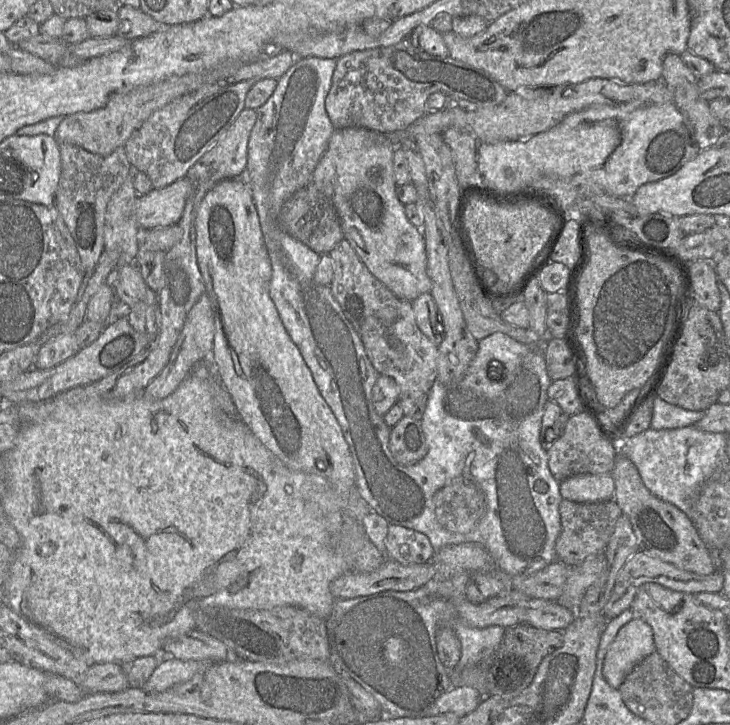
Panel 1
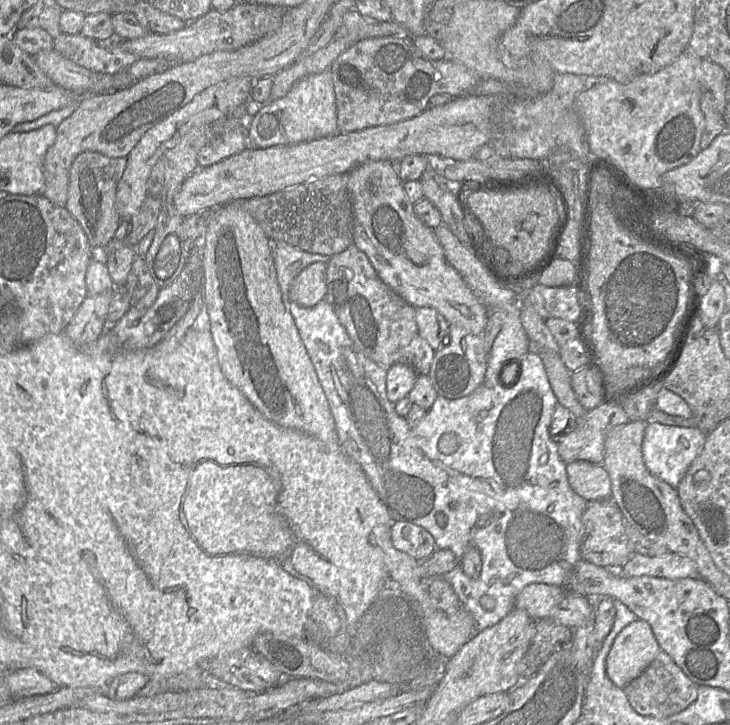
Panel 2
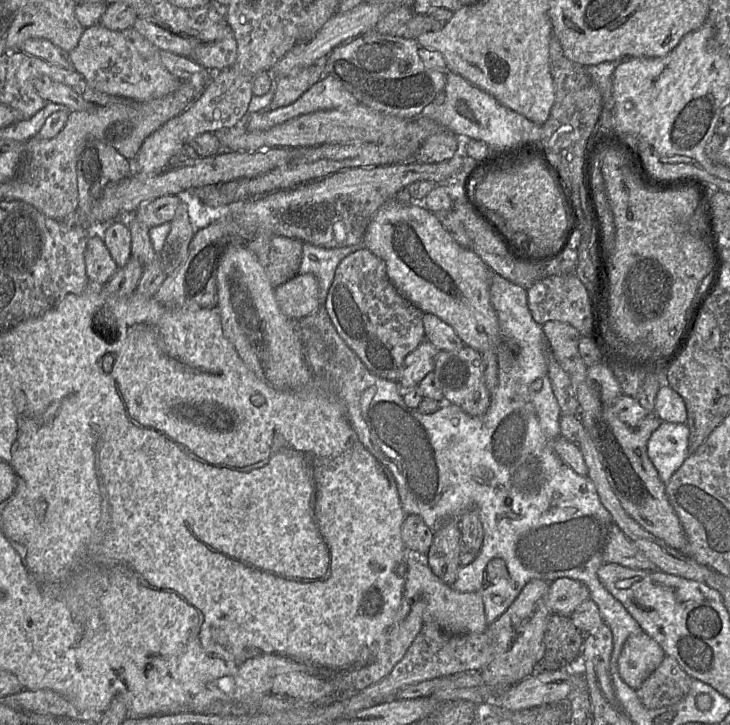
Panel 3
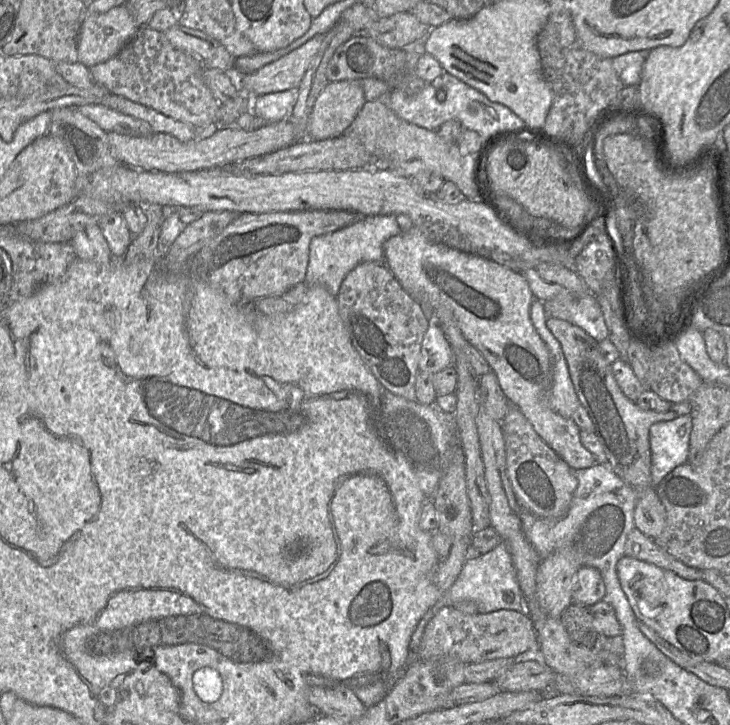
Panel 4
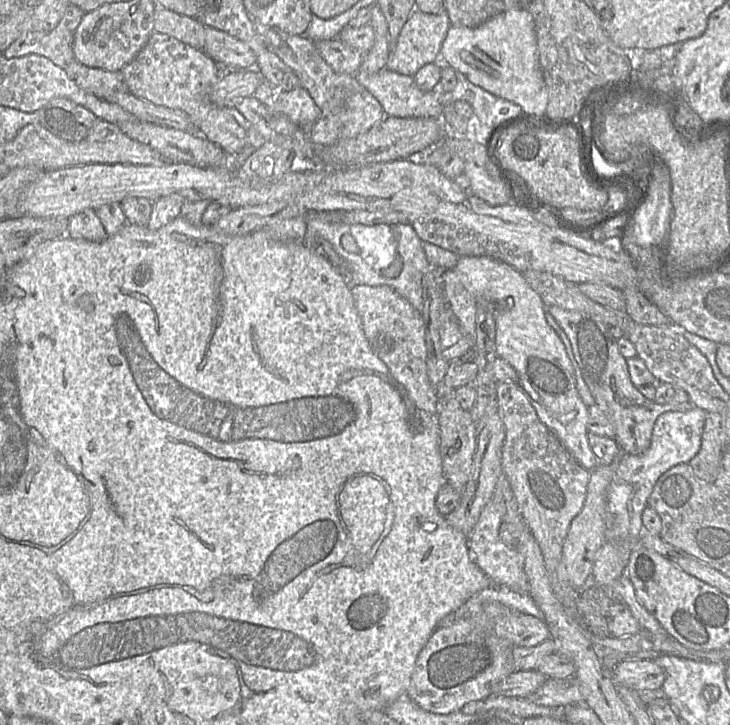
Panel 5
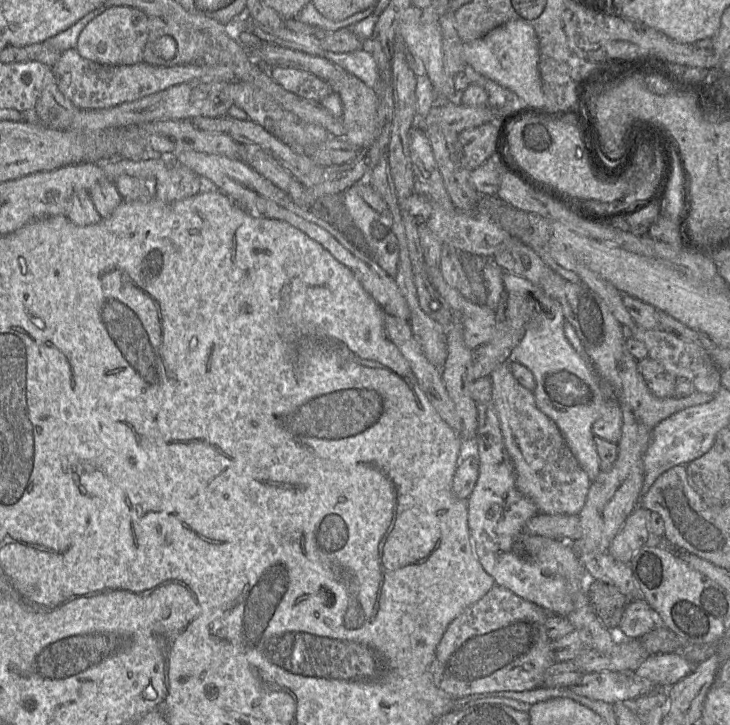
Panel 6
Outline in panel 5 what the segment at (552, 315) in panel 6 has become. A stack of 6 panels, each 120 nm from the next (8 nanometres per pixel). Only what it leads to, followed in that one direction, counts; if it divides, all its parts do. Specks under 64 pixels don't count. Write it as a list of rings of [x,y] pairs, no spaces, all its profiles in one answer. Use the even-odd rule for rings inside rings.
[[[460,256],[452,271],[475,300],[477,309],[490,313],[496,326],[495,355],[506,360],[517,372],[517,384],[528,397],[539,419],[557,437],[570,455],[589,472],[598,462],[588,440],[589,408],[584,404],[576,388],[576,372],[565,346],[557,333],[547,323],[546,307],[540,296],[529,286],[522,272],[506,263],[482,256]]]

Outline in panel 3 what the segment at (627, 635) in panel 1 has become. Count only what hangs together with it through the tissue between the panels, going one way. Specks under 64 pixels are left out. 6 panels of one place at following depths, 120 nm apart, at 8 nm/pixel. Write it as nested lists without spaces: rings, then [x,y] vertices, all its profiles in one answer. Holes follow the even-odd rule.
[[[644,631],[630,636],[618,658],[622,680],[636,690],[663,661],[662,647]]]

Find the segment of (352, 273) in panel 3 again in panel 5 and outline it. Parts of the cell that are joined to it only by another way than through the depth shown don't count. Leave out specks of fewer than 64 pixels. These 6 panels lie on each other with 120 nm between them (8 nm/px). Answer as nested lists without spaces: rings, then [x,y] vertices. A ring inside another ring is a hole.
[[[356,285],[351,288],[351,293],[373,352],[405,387],[415,405],[428,414],[437,416],[436,388],[427,374],[426,325],[421,312],[387,285]]]

